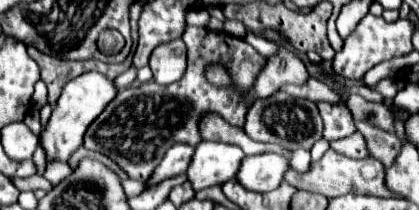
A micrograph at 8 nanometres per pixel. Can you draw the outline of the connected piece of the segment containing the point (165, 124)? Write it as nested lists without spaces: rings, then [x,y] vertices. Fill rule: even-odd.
[[[188,26],[182,38],[188,46],[188,70],[182,80],[170,86],[158,86],[148,82],[140,84],[138,88],[120,90],[116,98],[108,104],[108,108],[104,108],[104,112],[88,126],[88,132],[84,136],[84,146],[88,150],[98,150],[100,154],[108,156],[134,180],[148,180],[148,174],[154,172],[156,164],[174,144],[200,144],[200,114],[220,112],[220,116],[228,124],[238,128],[242,128],[246,122],[250,102],[244,96],[254,86],[256,76],[264,68],[266,60],[246,40],[224,32],[214,32],[210,28]],[[226,42],[232,42],[232,56]],[[220,62],[234,82],[228,88],[214,86],[206,78],[208,64]],[[116,114],[152,114],[152,120],[118,120]]]

